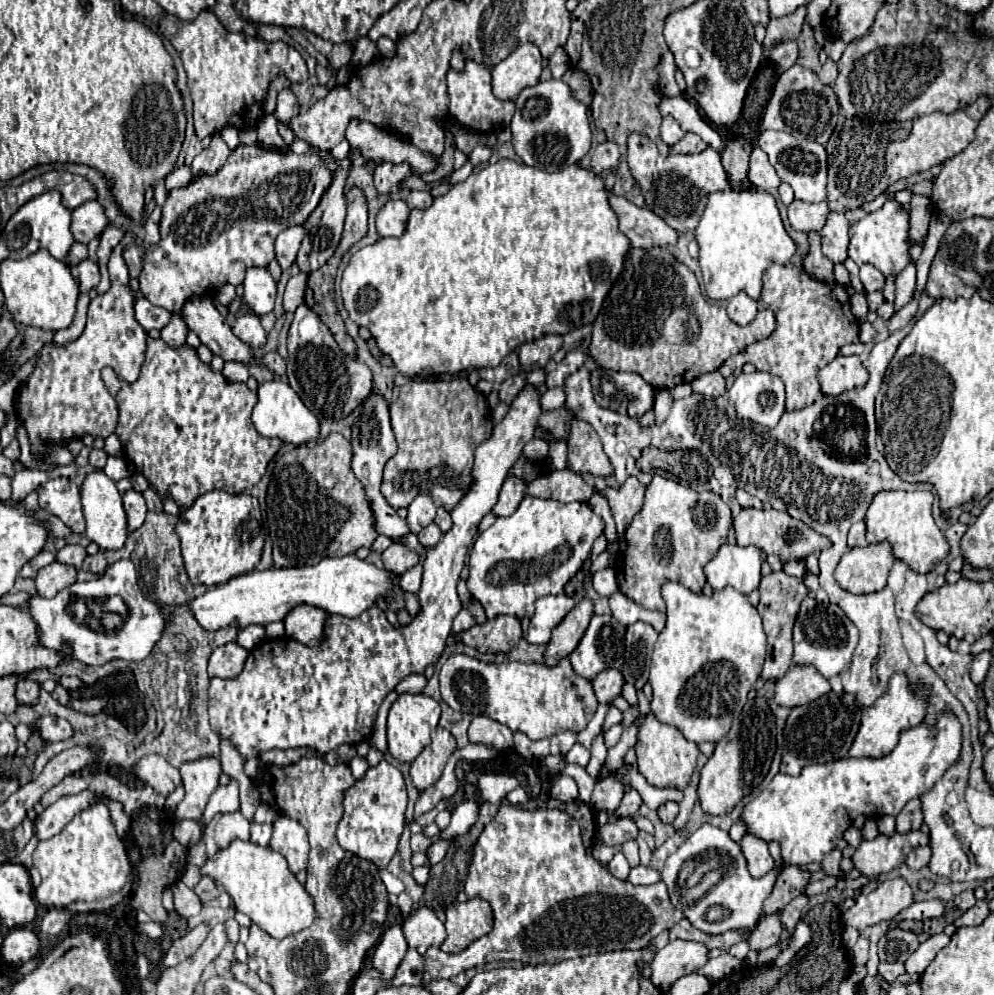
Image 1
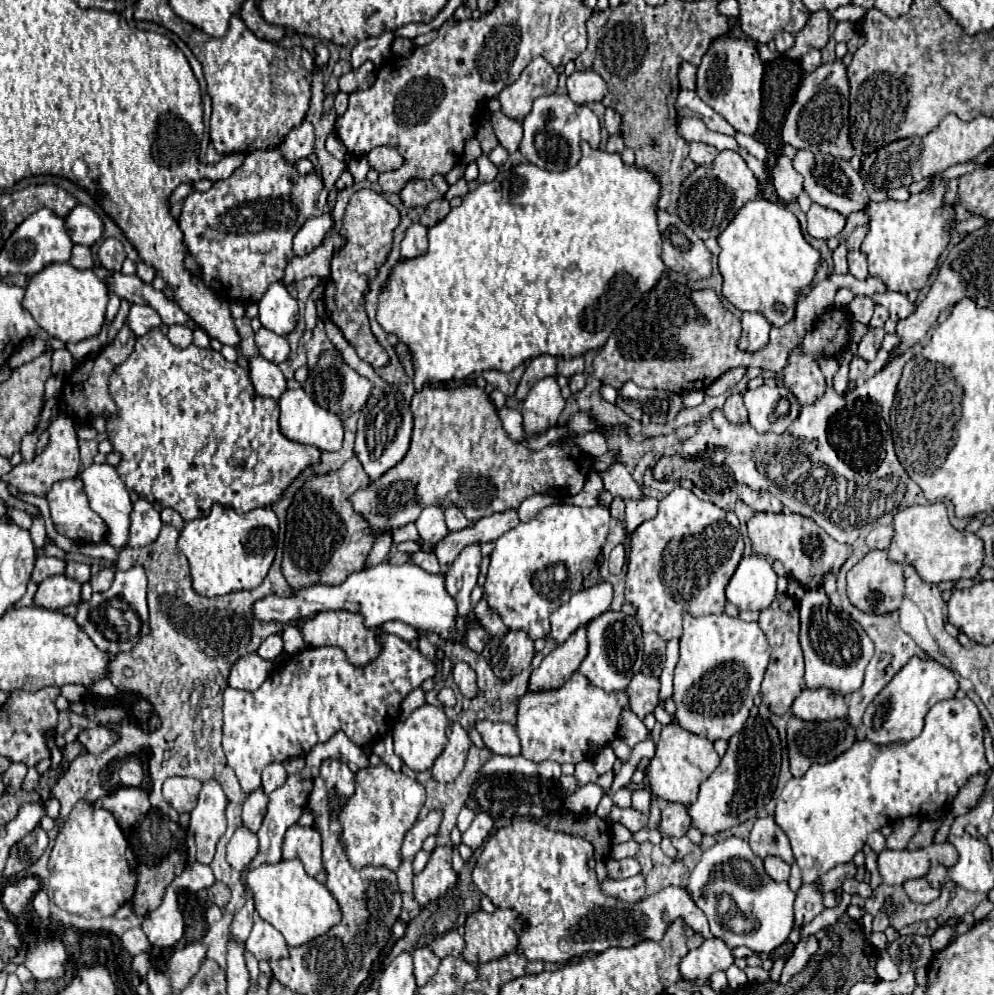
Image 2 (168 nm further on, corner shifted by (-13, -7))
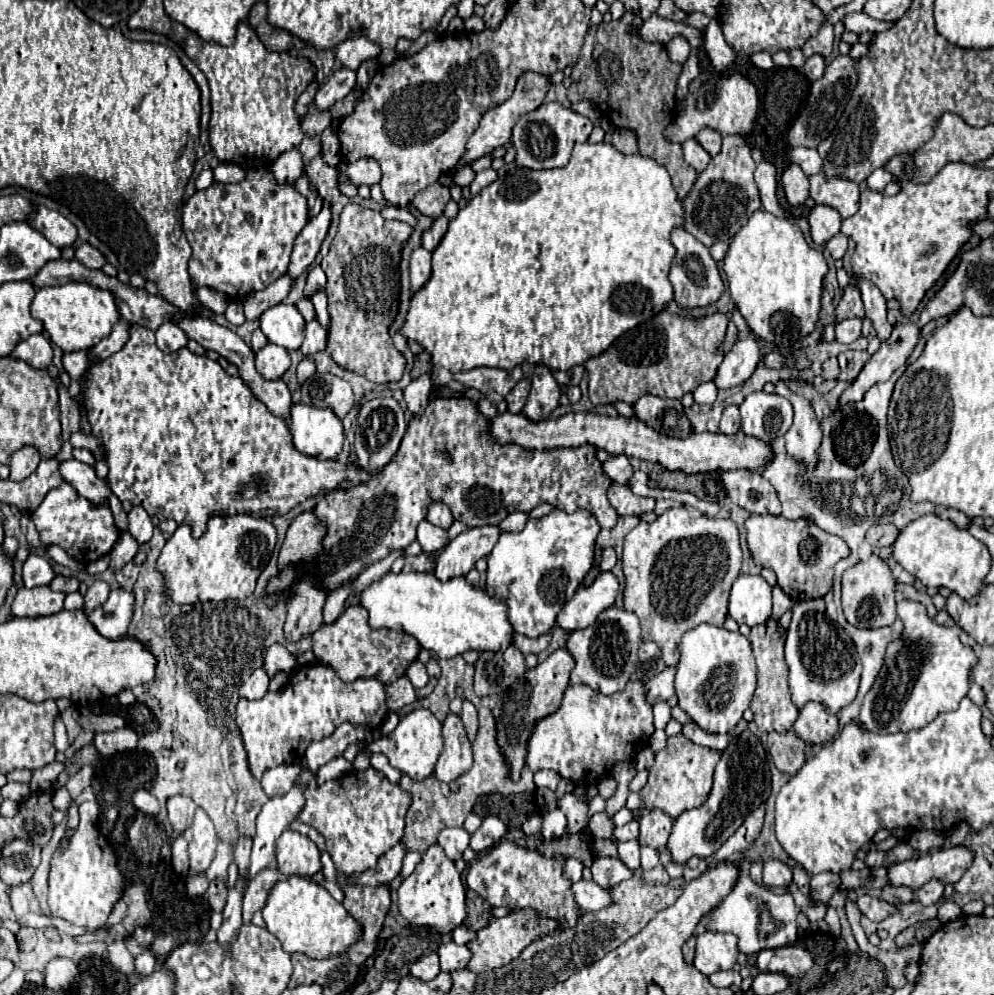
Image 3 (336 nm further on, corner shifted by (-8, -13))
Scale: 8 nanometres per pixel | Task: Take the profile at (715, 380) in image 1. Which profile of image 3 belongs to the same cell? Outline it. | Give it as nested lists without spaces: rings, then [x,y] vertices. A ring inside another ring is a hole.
[[[727,405],[723,409],[723,417],[719,423],[719,433],[723,435],[735,435],[741,429],[741,417],[737,405]]]

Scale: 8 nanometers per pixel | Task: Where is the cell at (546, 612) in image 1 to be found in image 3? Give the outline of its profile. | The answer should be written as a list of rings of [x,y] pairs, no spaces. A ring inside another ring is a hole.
[[[601,573],[593,585],[581,587],[573,599],[565,603],[561,613],[557,615],[557,625],[565,631],[577,631],[591,627],[595,623],[597,615],[605,609],[609,609],[615,603],[619,591],[619,583],[613,573]]]

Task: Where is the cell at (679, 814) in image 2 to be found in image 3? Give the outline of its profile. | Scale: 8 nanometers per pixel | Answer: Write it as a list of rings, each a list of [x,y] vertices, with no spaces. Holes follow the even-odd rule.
[[[649,811],[641,817],[639,825],[641,825],[639,843],[649,845],[653,849],[663,849],[671,835],[673,819],[663,811]]]

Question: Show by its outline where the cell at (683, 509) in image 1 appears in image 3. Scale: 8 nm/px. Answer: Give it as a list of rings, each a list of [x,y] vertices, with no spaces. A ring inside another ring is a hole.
[[[671,507],[659,515],[653,523],[641,521],[625,537],[623,547],[623,573],[625,573],[625,591],[623,607],[635,613],[641,621],[643,641],[655,641],[663,651],[667,665],[679,663],[679,641],[681,635],[689,629],[695,629],[701,623],[711,623],[723,627],[727,617],[727,599],[733,581],[741,571],[741,547],[737,525],[731,519],[713,519],[713,517],[691,517],[687,507]]]

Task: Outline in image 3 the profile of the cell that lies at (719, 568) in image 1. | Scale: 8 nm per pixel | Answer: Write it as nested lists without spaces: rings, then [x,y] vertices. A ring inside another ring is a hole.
[[[739,575],[729,597],[729,615],[749,627],[771,615],[771,585],[761,575]]]

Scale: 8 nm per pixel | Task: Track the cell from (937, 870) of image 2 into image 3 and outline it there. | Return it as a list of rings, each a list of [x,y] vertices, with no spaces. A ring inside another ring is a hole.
[[[931,879],[921,889],[917,889],[915,895],[923,905],[933,905],[943,897],[943,883],[939,879]]]

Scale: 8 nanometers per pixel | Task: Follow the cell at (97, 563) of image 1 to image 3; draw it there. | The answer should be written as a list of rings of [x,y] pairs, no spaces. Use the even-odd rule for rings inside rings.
[[[97,579],[97,581],[87,589],[87,593],[85,593],[85,611],[89,613],[89,611],[93,611],[95,607],[99,607],[101,603],[105,603],[109,591],[111,591],[111,589],[109,589],[107,581]]]

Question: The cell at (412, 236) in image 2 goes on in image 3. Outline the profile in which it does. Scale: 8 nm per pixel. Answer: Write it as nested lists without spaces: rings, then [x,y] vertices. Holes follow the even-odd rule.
[[[417,247],[409,257],[409,277],[413,291],[421,289],[431,273],[431,253],[423,247]]]

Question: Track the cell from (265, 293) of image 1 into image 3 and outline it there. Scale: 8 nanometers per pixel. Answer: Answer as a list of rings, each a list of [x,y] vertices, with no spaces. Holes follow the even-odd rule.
[[[273,305],[259,317],[261,331],[265,333],[269,343],[281,345],[287,351],[299,349],[305,333],[305,319],[297,311],[295,305]]]

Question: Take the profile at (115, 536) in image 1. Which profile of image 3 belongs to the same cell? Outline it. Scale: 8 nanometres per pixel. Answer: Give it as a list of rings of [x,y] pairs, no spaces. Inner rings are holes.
[[[71,459],[71,461],[63,461],[61,463],[61,475],[63,479],[75,487],[75,491],[85,497],[87,501],[91,501],[95,507],[103,507],[109,505],[109,495],[111,495],[111,487],[105,479],[97,477],[95,469]]]

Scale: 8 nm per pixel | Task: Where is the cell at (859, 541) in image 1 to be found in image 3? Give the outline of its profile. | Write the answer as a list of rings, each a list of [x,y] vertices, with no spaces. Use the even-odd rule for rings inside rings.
[[[873,525],[867,531],[867,541],[875,547],[875,549],[883,549],[883,547],[891,547],[893,541],[897,539],[899,531],[895,525]]]

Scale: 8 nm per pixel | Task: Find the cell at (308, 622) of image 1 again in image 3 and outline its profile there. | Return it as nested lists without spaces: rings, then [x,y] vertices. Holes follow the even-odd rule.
[[[349,605],[337,621],[329,625],[321,625],[313,637],[313,653],[319,663],[331,665],[345,683],[355,681],[357,677],[377,677],[383,683],[393,683],[395,679],[405,675],[405,669],[411,661],[417,659],[419,643],[415,637],[403,631],[387,631],[375,629],[375,643],[371,635],[371,627],[367,625],[367,611],[359,605]]]

